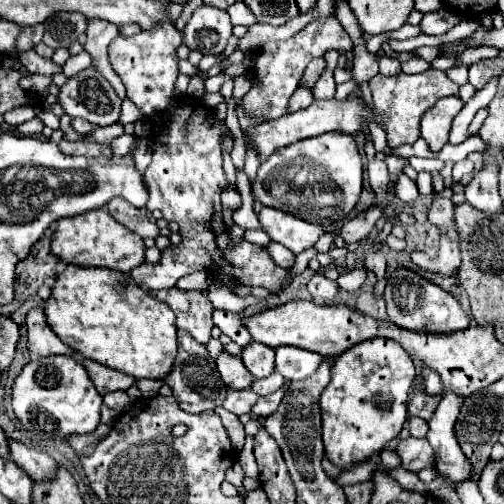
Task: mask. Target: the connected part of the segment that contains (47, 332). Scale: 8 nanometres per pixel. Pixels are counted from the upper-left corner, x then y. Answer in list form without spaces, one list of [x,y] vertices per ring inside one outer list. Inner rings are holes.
[[[32,308],[28,312],[26,328],[28,328],[28,350],[32,356],[52,356],[52,354],[74,356],[74,350],[54,334],[42,308]]]

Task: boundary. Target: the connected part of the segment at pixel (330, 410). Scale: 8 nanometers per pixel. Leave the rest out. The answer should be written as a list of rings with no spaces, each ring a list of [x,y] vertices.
[[[388,338],[364,340],[340,354],[332,364],[330,384],[320,396],[326,458],[346,470],[378,454],[386,442],[396,438],[408,420],[406,402],[414,378],[410,354]]]

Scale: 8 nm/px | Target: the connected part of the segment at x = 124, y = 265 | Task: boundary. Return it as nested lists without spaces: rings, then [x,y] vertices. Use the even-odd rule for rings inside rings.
[[[90,210],[76,218],[60,218],[52,236],[52,254],[66,264],[130,272],[144,262],[142,238],[118,224],[106,210]]]

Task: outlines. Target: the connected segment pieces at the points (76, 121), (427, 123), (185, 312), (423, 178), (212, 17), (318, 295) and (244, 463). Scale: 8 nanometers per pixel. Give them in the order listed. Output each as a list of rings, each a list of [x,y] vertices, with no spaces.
[[[72,118],[72,128],[76,132],[80,132],[80,134],[92,134],[98,126],[92,124],[92,122],[88,122],[88,120],[84,120],[84,118]]]
[[[448,96],[448,98],[440,98],[440,102],[436,102],[436,106],[428,108],[424,112],[424,116],[420,120],[420,132],[432,152],[438,152],[448,142],[448,134],[452,130],[452,120],[458,116],[462,106],[464,106],[464,102],[458,96]]]
[[[172,286],[168,290],[156,290],[152,292],[152,296],[174,310],[176,326],[180,330],[188,330],[202,344],[210,340],[210,330],[214,324],[212,324],[212,302],[208,300],[206,290],[184,292]]]
[[[420,172],[418,180],[416,180],[416,186],[418,186],[420,194],[424,194],[424,196],[432,194],[432,176],[426,174],[426,172]]]
[[[202,6],[192,14],[184,32],[188,48],[200,50],[202,54],[220,54],[232,34],[232,24],[224,10]]]
[[[316,274],[312,276],[312,280],[308,282],[308,292],[312,294],[312,298],[318,302],[318,304],[332,304],[336,294],[338,294],[338,284],[324,278],[322,274]]]
[[[246,435],[244,447],[238,452],[235,459],[243,468],[246,477],[252,477],[259,480],[259,471],[253,454],[253,445],[253,436]]]

